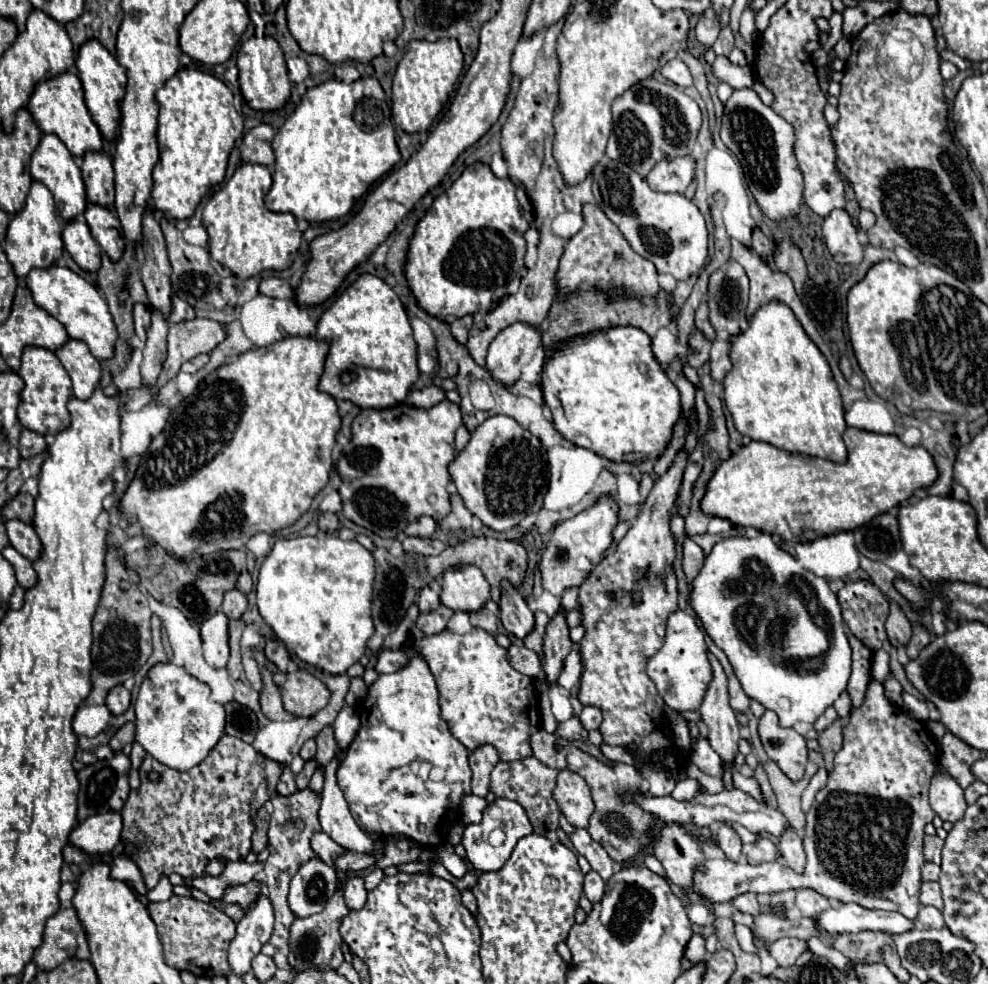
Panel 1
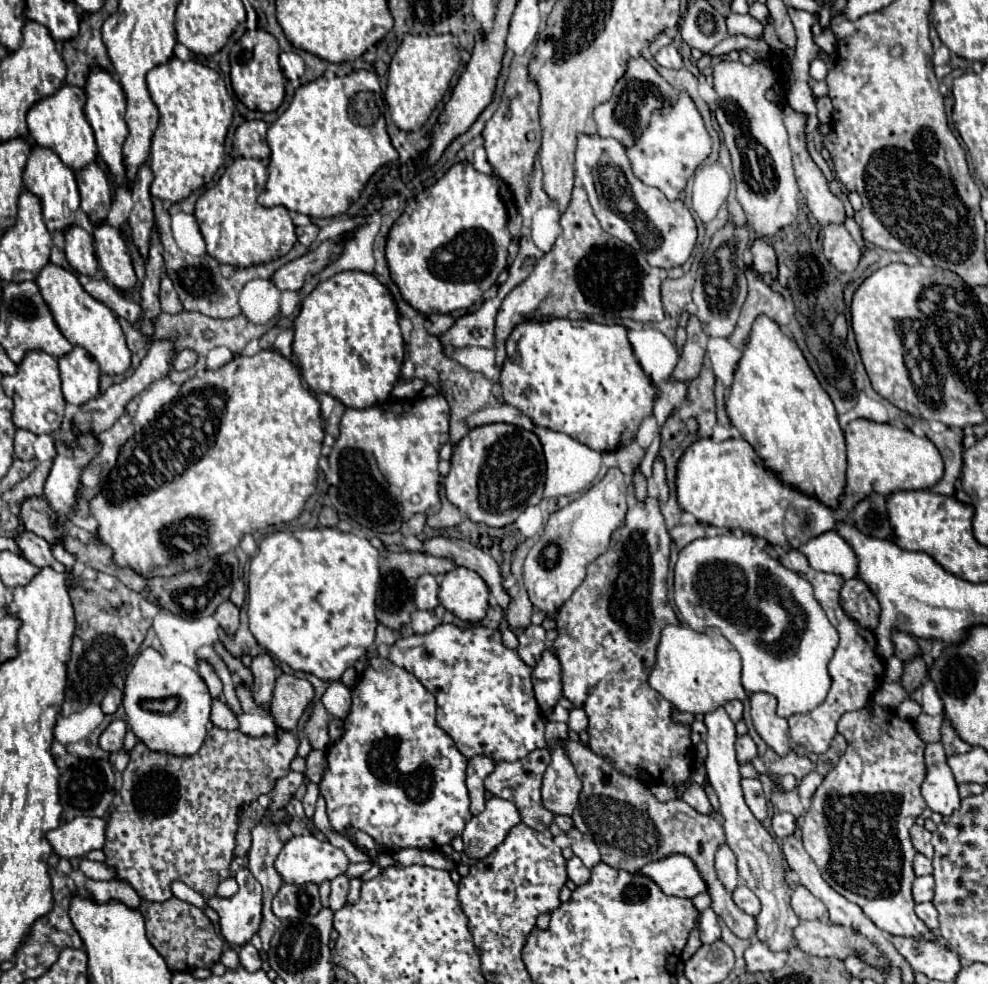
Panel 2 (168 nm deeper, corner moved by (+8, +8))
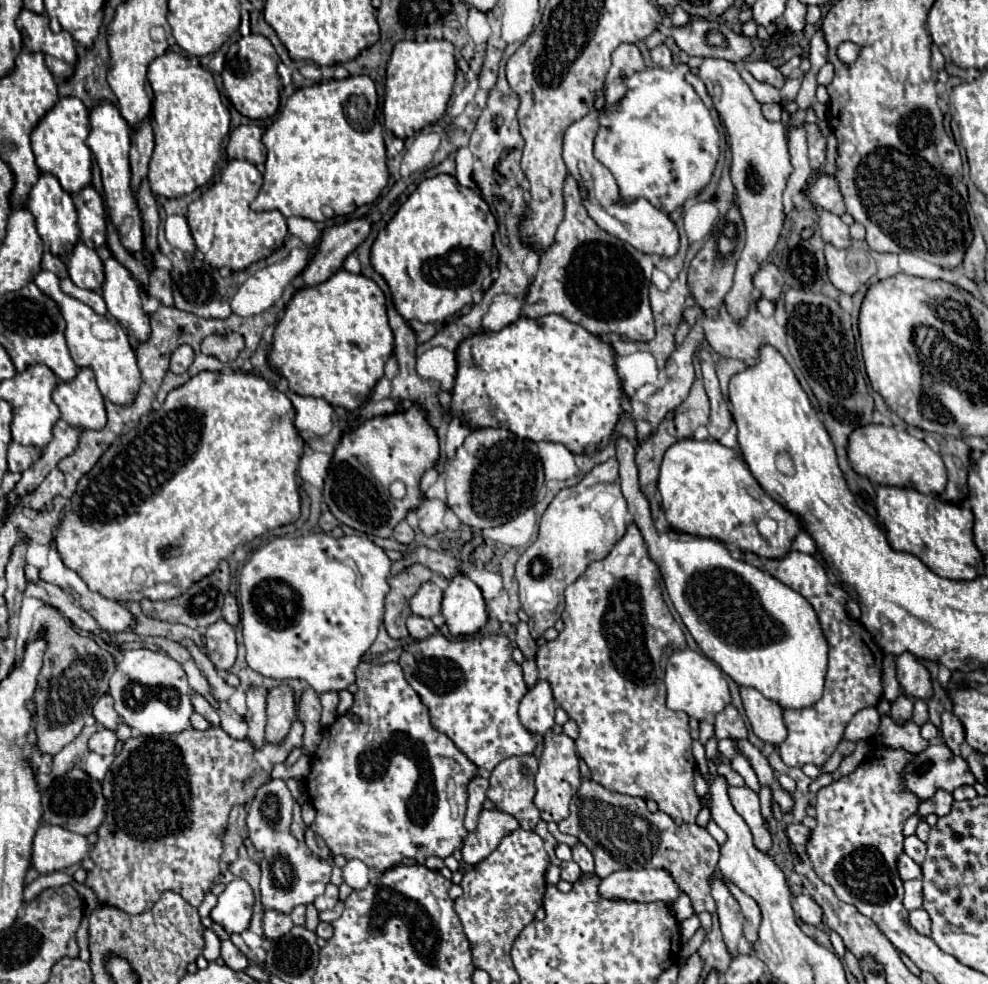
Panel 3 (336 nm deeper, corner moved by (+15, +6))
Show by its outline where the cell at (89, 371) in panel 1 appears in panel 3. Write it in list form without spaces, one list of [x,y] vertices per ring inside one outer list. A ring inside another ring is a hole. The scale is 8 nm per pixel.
[[[84,368],[78,370],[76,378],[72,382],[60,382],[54,390],[54,402],[62,412],[62,420],[68,422],[76,430],[100,430],[104,428],[106,422],[106,408],[104,408],[104,398],[98,390],[94,372]]]

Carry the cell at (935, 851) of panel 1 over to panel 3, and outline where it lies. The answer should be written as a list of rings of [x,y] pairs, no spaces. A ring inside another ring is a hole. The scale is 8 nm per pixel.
[[[908,836],[904,838],[904,852],[918,864],[922,866],[924,858],[926,858],[926,844],[922,840],[918,840],[918,836]]]

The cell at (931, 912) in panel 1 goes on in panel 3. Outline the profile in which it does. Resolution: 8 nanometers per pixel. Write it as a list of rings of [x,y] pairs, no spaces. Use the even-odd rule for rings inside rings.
[[[912,910],[910,912],[910,924],[924,936],[930,936],[930,918],[924,910]]]

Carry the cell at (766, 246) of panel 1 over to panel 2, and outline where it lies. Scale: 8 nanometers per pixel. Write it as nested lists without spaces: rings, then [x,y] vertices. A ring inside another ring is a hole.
[[[757,238],[757,240],[753,242],[753,246],[751,246],[751,252],[753,252],[755,264],[759,266],[759,268],[755,268],[757,274],[761,274],[761,276],[763,276],[763,274],[771,274],[771,276],[777,274],[777,268],[775,268],[775,256],[773,256],[771,248],[765,244],[765,240]]]

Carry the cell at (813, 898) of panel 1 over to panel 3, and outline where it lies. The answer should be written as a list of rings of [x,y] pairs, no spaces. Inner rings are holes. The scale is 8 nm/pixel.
[[[800,894],[792,900],[792,908],[798,914],[798,918],[806,924],[812,926],[820,926],[822,922],[822,908],[808,896],[808,894]]]

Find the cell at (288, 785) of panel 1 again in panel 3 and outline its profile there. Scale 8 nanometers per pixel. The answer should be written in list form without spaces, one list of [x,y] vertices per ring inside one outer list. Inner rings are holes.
[[[310,828],[306,830],[306,844],[308,844],[308,848],[310,848],[318,858],[324,858],[328,864],[334,864],[334,858],[332,858],[332,854],[330,854],[326,842],[324,842],[322,838],[318,838]]]

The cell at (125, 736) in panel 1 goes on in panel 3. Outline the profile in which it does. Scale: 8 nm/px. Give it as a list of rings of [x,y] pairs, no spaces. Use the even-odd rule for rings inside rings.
[[[102,728],[102,730],[98,730],[98,732],[90,738],[88,746],[90,746],[92,752],[96,752],[96,754],[100,754],[100,756],[110,756],[110,754],[114,754],[116,740],[118,740],[118,738],[116,738],[116,732]]]

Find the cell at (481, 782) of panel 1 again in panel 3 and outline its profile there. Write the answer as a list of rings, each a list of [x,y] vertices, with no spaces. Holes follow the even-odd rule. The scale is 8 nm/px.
[[[476,776],[468,786],[468,810],[466,810],[466,820],[464,820],[464,826],[468,832],[476,830],[478,826],[478,816],[482,812],[486,792],[488,792],[488,778],[484,776]]]

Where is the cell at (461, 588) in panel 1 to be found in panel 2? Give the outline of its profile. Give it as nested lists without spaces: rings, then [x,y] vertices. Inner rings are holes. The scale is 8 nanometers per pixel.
[[[453,568],[439,584],[439,602],[461,620],[479,622],[485,616],[487,598],[487,584],[469,568]]]

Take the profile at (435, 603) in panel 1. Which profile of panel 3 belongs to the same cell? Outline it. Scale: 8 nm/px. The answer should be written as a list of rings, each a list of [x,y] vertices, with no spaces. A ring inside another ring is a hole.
[[[426,582],[410,600],[410,608],[416,616],[432,618],[440,614],[440,602],[442,602],[442,590],[434,582]]]

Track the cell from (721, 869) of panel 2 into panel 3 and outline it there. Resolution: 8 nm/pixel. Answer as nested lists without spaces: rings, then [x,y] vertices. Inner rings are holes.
[[[712,880],[712,896],[716,900],[716,914],[720,918],[720,930],[728,948],[728,954],[736,958],[740,954],[738,950],[738,940],[744,936],[742,934],[742,922],[744,916],[740,912],[740,906],[736,898],[730,894],[728,886],[722,880]]]

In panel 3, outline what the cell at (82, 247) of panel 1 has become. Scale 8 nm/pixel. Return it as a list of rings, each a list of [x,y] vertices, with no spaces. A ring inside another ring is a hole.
[[[78,242],[68,258],[68,272],[76,286],[86,290],[100,290],[104,286],[104,264],[94,248]]]

